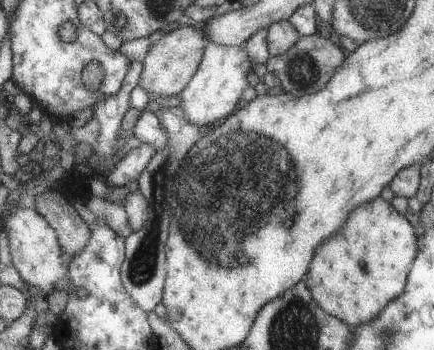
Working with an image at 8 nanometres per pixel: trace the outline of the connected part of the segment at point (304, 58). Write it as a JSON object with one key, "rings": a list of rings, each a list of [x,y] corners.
{"rings":[[[314,33],[309,36],[299,36],[296,43],[284,53],[277,56],[269,56],[265,67],[273,73],[279,81],[282,92],[288,92],[295,98],[307,96],[320,91],[344,61],[344,51],[327,38]]]}

